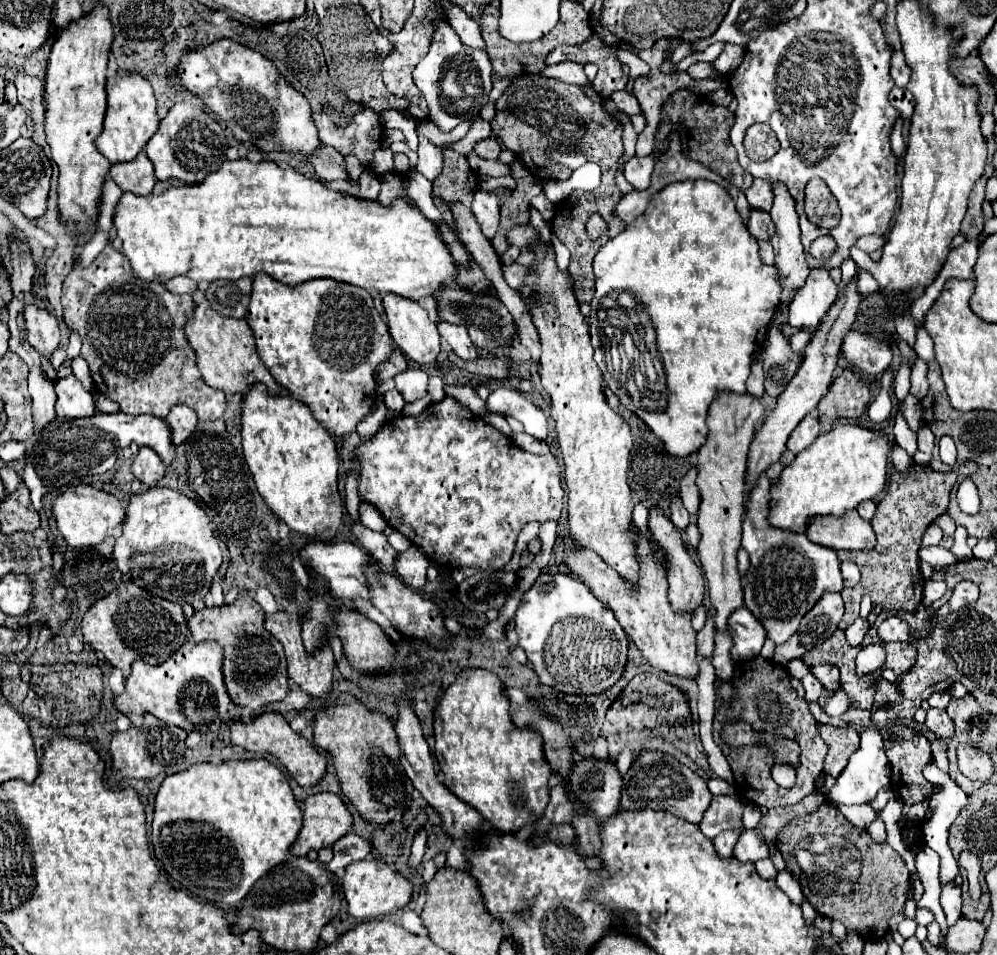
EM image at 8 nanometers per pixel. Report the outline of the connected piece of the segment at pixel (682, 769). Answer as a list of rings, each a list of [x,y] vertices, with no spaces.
[[[643,750],[643,754],[633,762],[631,770],[623,776],[623,796],[621,806],[625,810],[663,810],[683,818],[691,824],[701,824],[705,810],[709,808],[713,794],[707,788],[707,782],[697,776],[687,766],[679,764],[673,756],[661,754],[657,750]]]

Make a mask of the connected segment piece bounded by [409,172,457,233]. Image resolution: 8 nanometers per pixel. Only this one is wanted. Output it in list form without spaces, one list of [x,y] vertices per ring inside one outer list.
[[[413,172],[411,178],[409,178],[409,198],[415,200],[415,204],[421,208],[421,212],[423,212],[429,220],[433,220],[433,222],[444,220],[454,233],[457,232],[451,211],[447,210],[441,213],[435,208],[433,198],[431,198],[431,182],[429,182],[421,172]]]

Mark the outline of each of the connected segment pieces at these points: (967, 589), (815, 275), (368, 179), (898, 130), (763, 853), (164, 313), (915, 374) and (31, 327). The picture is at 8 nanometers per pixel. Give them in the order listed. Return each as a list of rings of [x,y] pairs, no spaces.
[[[959,582],[959,584],[955,586],[955,590],[953,590],[949,602],[947,602],[943,608],[939,608],[937,614],[939,614],[939,616],[945,616],[945,614],[949,614],[951,610],[959,610],[959,608],[963,608],[963,606],[967,606],[967,604],[973,604],[977,598],[979,598],[979,588],[977,588],[973,582]]]
[[[813,268],[789,306],[789,324],[815,328],[839,294],[827,268]]]
[[[363,172],[359,178],[359,192],[357,196],[363,200],[377,200],[379,194],[379,180],[373,172]]]
[[[899,117],[895,122],[895,130],[891,130],[891,148],[893,148],[893,152],[895,152],[897,156],[901,156],[901,154],[903,154],[903,150],[905,150],[905,142],[903,142],[902,128],[903,120],[901,117]]]
[[[745,830],[739,836],[739,840],[735,844],[735,858],[739,862],[757,862],[767,856],[769,856],[769,850],[767,850],[767,844],[759,830]]]
[[[107,244],[91,266],[81,268],[75,264],[71,274],[67,274],[63,282],[65,324],[69,332],[77,332],[83,340],[81,358],[85,358],[89,364],[95,388],[103,396],[117,402],[121,410],[131,416],[151,414],[163,418],[169,414],[171,406],[187,404],[197,412],[199,420],[221,418],[225,412],[225,394],[221,390],[211,390],[211,386],[203,382],[197,370],[195,350],[189,346],[183,332],[185,322],[193,310],[191,296],[189,294],[175,296],[165,288],[165,284],[131,278],[127,276],[123,262],[125,262],[123,252]]]
[[[917,359],[911,370],[911,394],[917,400],[923,400],[927,394],[927,364]]]
[[[25,304],[25,330],[27,330],[27,342],[47,358],[59,344],[59,326],[55,316],[51,316],[47,310],[37,308],[35,304]]]

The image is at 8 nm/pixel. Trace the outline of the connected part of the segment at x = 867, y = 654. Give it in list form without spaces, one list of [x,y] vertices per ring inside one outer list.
[[[879,644],[863,646],[857,654],[857,676],[871,676],[885,664],[885,650]]]

